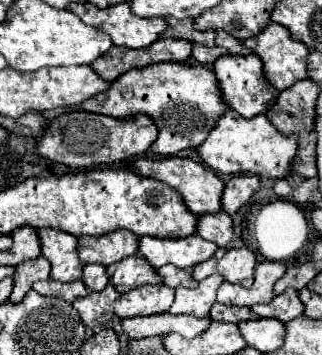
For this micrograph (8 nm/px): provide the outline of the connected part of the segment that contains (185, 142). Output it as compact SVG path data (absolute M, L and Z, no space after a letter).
M157 63L127 71L111 83L107 93L99 93L79 105L79 111L117 119L131 119L135 115L151 117L159 129L159 137L151 145L151 151L159 155L173 155L181 149L195 149L201 145L225 109L227 105L221 99L213 71L203 65L187 63Z

